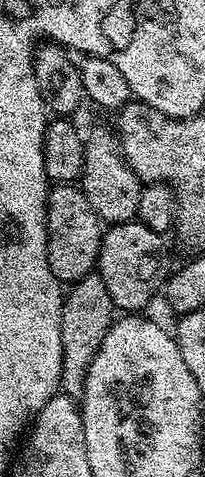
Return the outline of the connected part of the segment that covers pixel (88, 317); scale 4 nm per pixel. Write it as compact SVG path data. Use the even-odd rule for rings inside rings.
M94 272L83 276L68 287L61 304L63 364L60 384L60 389L67 397L77 400L84 395L89 366L101 351L107 332L114 329L113 314L115 315L115 307L111 292L107 292L107 284L103 284L100 274Z

